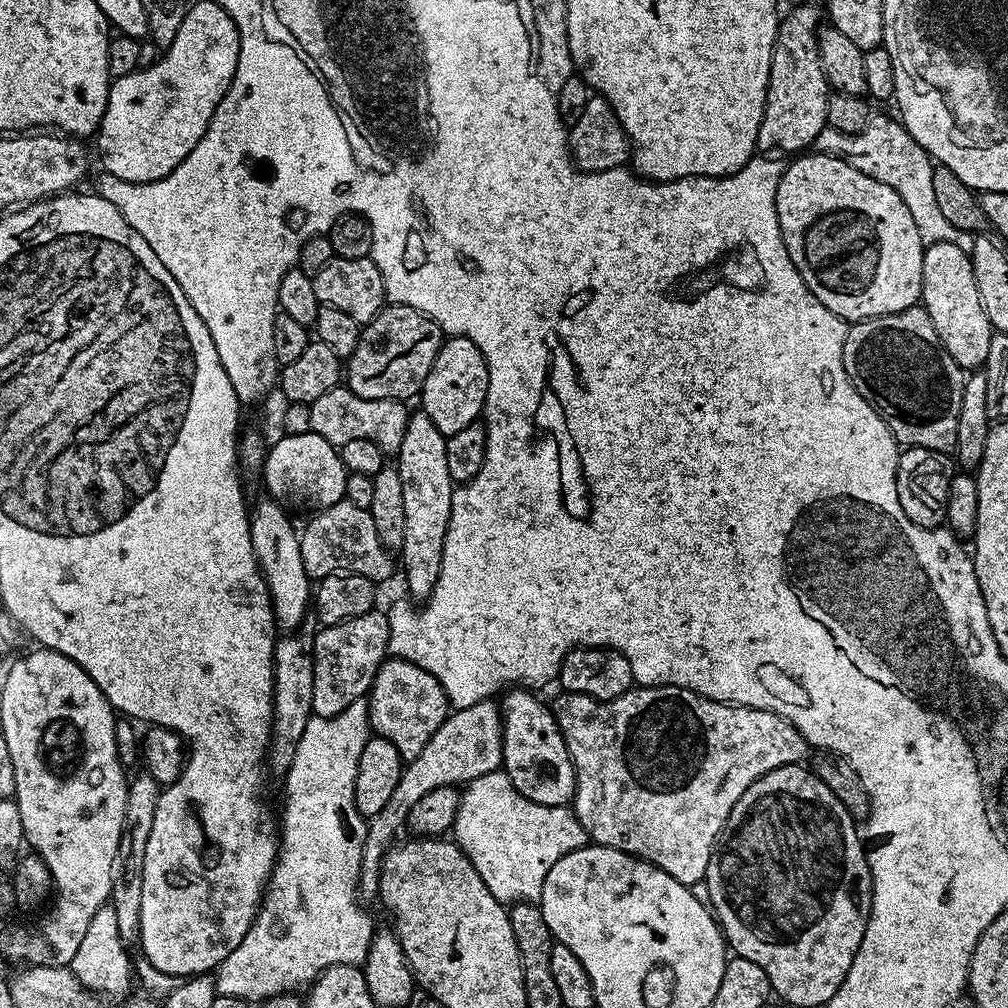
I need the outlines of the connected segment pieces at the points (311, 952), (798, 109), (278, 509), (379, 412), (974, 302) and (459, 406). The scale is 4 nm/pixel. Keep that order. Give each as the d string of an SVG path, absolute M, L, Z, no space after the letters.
M367 699L355 700L342 710L342 714L333 716L312 715L306 722L306 730L302 730L302 738L298 742L298 750L294 750L294 762L290 770L283 777L284 780L284 817L278 820L278 851L276 865L272 867L272 877L268 879L268 887L264 890L262 907L256 914L256 920L250 926L248 938L240 943L223 962L214 970L217 996L237 996L249 1002L263 1002L271 996L291 993L299 984L311 985L317 976L321 976L330 966L339 964L363 965L366 954L370 950L370 942L374 935L372 920L363 912L361 901L356 894L360 867L362 866L362 850L364 839L368 833L365 817L361 816L358 806L354 802L354 782L358 778L358 758L362 758L362 746L366 746L370 735L368 727L368 702Z
M800 4L788 17L779 21L776 45L770 62L768 101L758 130L756 147L764 154L800 154L815 145L818 134L826 127L826 106L830 89L820 65L818 25L822 12L812 4Z
M271 498L263 499L257 502L256 508L254 504L250 512L250 542L254 546L256 560L260 563L260 572L264 575L272 599L272 613L276 615L277 625L284 630L295 630L309 615L314 588L306 574L306 566L302 566L300 532L292 525L292 520L288 517L291 515L284 505L276 503Z
M347 386L326 390L322 398L310 405L310 422L312 431L326 442L334 445L345 444L354 438L366 438L378 445L385 454L399 453L402 438L406 438L406 426L410 415L409 409L398 400L375 400L358 398Z
M950 242L929 244L922 258L922 278L922 306L930 314L930 322L934 322L934 330L938 330L942 346L946 346L946 354L950 354L960 368L983 369L990 354L990 338L994 329L978 294L971 255L958 250L958 246Z
M453 336L441 343L434 358L434 366L430 366L430 374L426 374L426 382L422 389L422 410L430 418L430 422L434 422L438 431L447 438L458 434L458 430L466 430L466 426L481 419L487 389L488 367L486 358L482 358L482 350L478 350L478 346L474 346L474 342L466 338Z

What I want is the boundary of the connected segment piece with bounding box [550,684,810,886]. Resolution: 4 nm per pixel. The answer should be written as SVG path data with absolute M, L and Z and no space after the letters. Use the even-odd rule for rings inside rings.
M662 684L658 688L633 686L626 694L613 700L591 700L588 696L566 691L561 691L559 695L560 697L556 701L551 701L550 707L576 771L574 811L578 822L585 828L589 841L593 844L601 844L603 848L622 850L626 854L647 860L649 864L670 874L670 878L689 886L696 886L699 880L701 883L707 877L708 863L712 857L712 848L716 845L716 839L720 837L720 831L730 810L736 805L738 798L742 798L742 794L746 794L748 787L758 778L770 774L770 770L778 770L787 764L799 764L807 761L808 752L810 753L808 741L786 718L782 718L770 710L744 708L740 704L723 704L678 686L669 684Z

